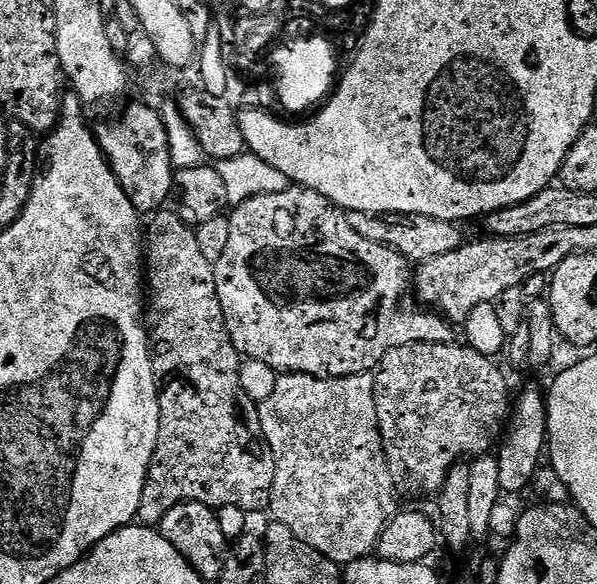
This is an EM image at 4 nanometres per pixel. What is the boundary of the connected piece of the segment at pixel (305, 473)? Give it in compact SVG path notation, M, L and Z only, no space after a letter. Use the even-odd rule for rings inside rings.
M302 373L279 376L276 391L257 406L261 440L275 465L274 486L268 513L277 524L288 527L296 539L339 567L347 567L375 552L384 527L399 508L394 498L395 478L386 464L378 430L374 373L319 379Z

